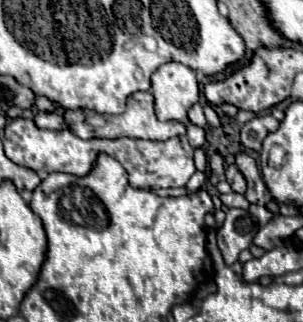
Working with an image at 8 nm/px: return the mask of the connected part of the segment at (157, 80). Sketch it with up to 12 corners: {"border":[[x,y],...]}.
{"border":[[165,63],[151,77],[155,113],[187,127],[193,147],[205,131],[191,125],[187,109],[199,101],[191,67]]}

